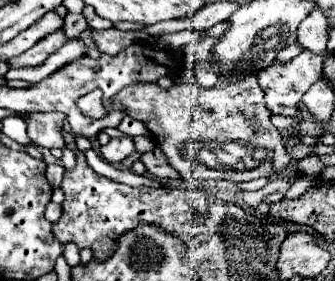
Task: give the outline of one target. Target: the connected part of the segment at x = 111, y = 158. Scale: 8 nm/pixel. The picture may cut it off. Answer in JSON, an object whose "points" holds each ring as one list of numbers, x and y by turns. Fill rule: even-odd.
{"points":[[126,135,118,137,118,139,110,139,108,145,102,145,102,157,108,161,108,163,122,163,128,155,136,153,136,147,134,147,134,141]]}

